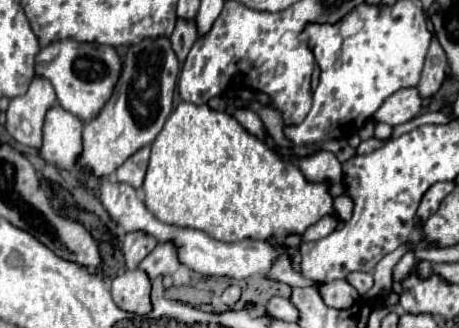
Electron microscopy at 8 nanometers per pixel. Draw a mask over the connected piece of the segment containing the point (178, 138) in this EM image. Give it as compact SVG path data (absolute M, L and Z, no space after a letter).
M185 101L169 115L163 131L153 141L143 183L145 207L159 221L199 229L219 241L241 241L241 237L265 241L271 237L285 239L289 235L303 235L307 227L315 225L325 215L337 215L329 187L329 181L309 183L297 165L281 159L265 143L249 135L229 113L211 111L207 105Z

